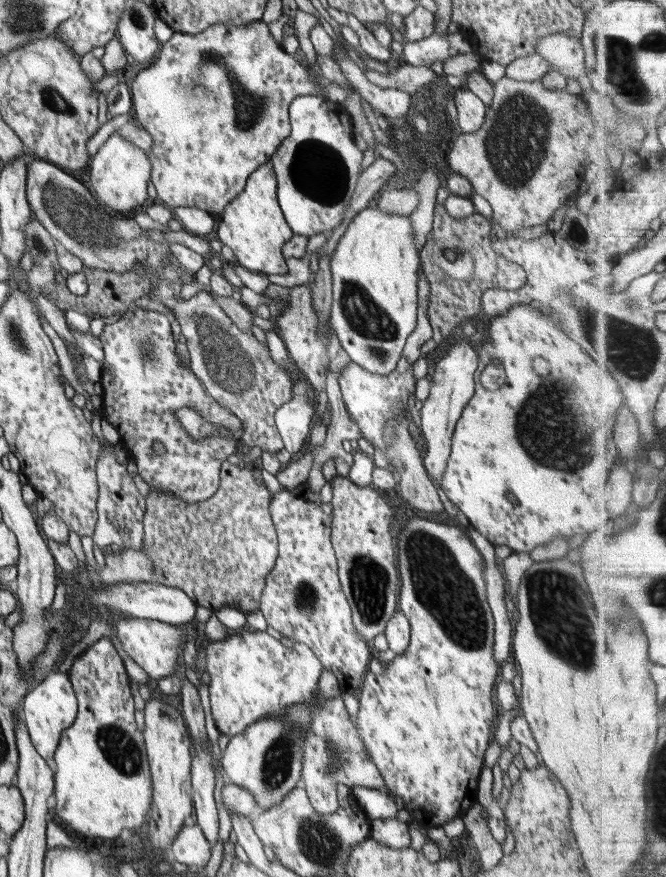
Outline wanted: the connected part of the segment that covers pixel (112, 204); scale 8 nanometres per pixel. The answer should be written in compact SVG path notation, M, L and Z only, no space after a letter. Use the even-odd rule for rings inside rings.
M114 133L110 135L110 138L98 149L98 153L92 155L87 172L90 172L90 186L88 186L88 190L92 192L92 188L94 188L94 194L96 194L98 202L110 209L114 209L116 213L126 215L132 208L136 208L136 206L140 206L140 204L144 204L148 200L151 164L147 152L132 144L130 140L126 140L121 134Z

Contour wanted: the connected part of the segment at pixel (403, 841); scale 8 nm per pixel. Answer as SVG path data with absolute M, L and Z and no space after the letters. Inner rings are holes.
M374 819L371 821L369 838L392 849L410 847L410 824L397 819Z

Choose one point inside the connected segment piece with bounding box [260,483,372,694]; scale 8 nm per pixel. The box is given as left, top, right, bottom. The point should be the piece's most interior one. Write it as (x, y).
(303, 599)

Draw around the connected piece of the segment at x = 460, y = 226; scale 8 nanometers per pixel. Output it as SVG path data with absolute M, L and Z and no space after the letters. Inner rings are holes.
M435 204L432 239L427 240L420 250L422 269L430 283L427 315L433 331L432 339L422 344L423 355L438 348L457 331L464 320L469 321L480 312L485 290L516 290L526 284L526 271L518 263L508 262L509 258L504 255L502 270L498 270L498 254L493 249L494 230L490 222L490 218L478 212L466 218L454 218L447 213L444 204ZM434 266L440 268L440 274Z

